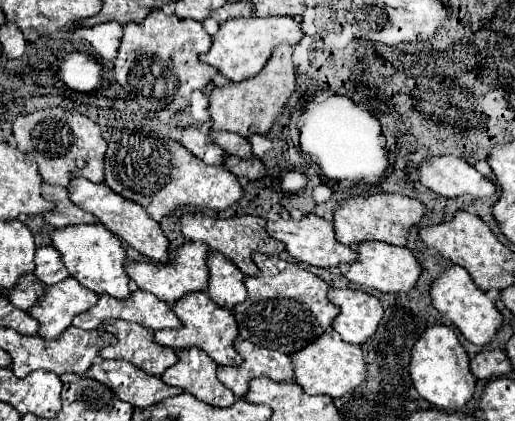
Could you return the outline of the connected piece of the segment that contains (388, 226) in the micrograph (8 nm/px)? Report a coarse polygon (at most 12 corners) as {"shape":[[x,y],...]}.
{"shape":[[373,193],[339,201],[333,231],[343,245],[405,245],[425,205]]}

